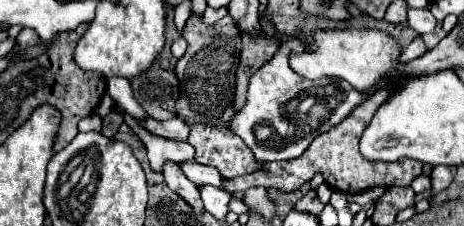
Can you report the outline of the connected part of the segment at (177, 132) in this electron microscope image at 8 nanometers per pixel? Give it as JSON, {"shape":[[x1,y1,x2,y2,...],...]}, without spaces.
{"shape":[[148,117,142,123,142,127,154,135,174,139,174,141,186,141,186,135,190,135,190,123,186,123,184,119,178,119,178,117,168,119,168,121,156,121,156,119]]}

